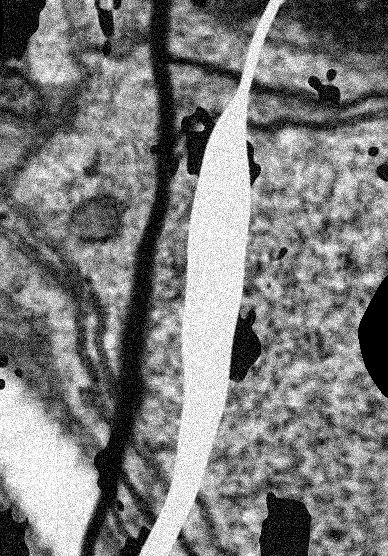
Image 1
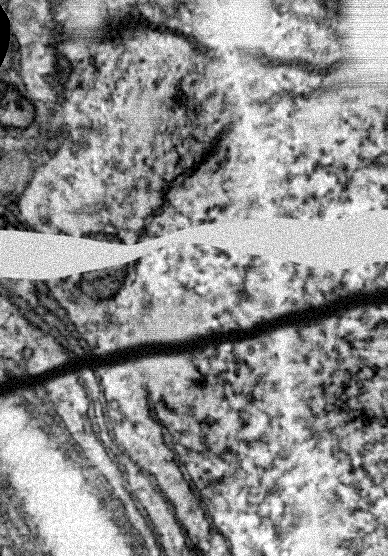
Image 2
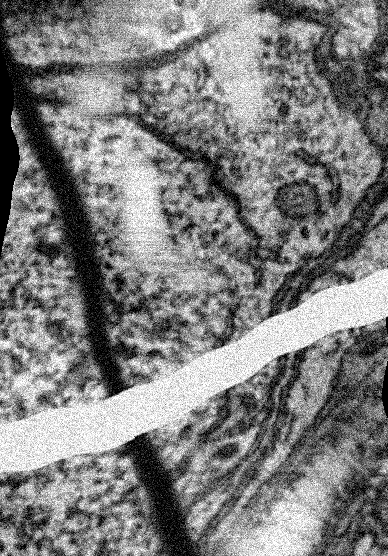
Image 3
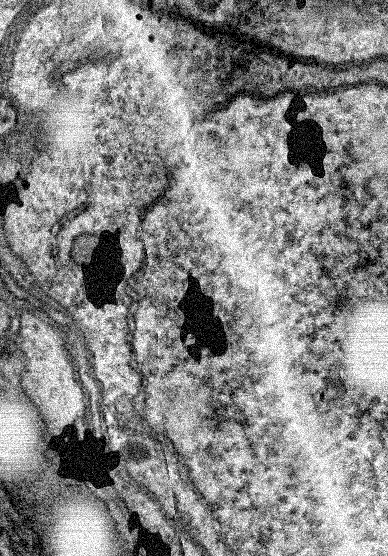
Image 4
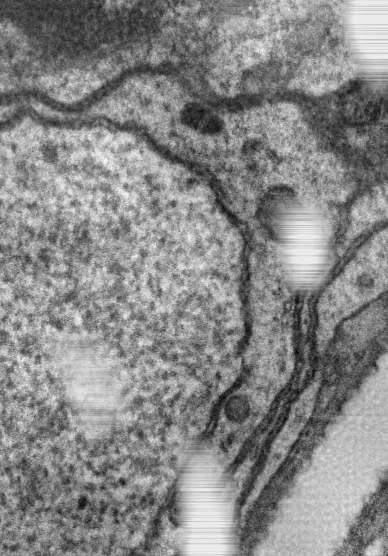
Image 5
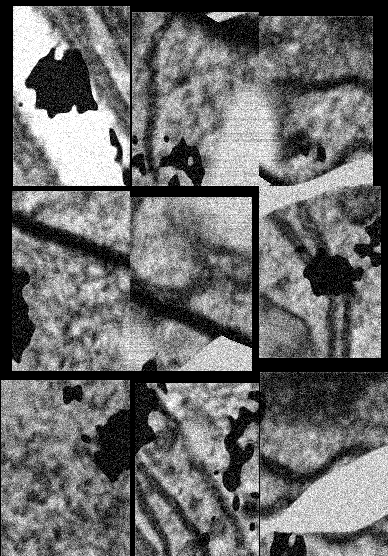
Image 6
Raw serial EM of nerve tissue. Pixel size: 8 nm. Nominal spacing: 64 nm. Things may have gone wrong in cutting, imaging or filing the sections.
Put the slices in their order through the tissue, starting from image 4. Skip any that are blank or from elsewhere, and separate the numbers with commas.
4, 3, 2, 1, 6, 5

